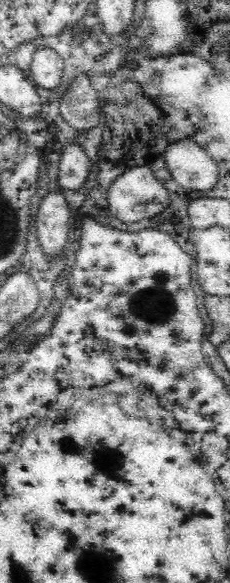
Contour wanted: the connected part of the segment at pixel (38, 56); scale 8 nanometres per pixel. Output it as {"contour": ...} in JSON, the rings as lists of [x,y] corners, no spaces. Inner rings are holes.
{"contour":[[[38,47],[30,65],[32,83],[47,91],[54,91],[62,83],[65,62],[51,47]]]}

